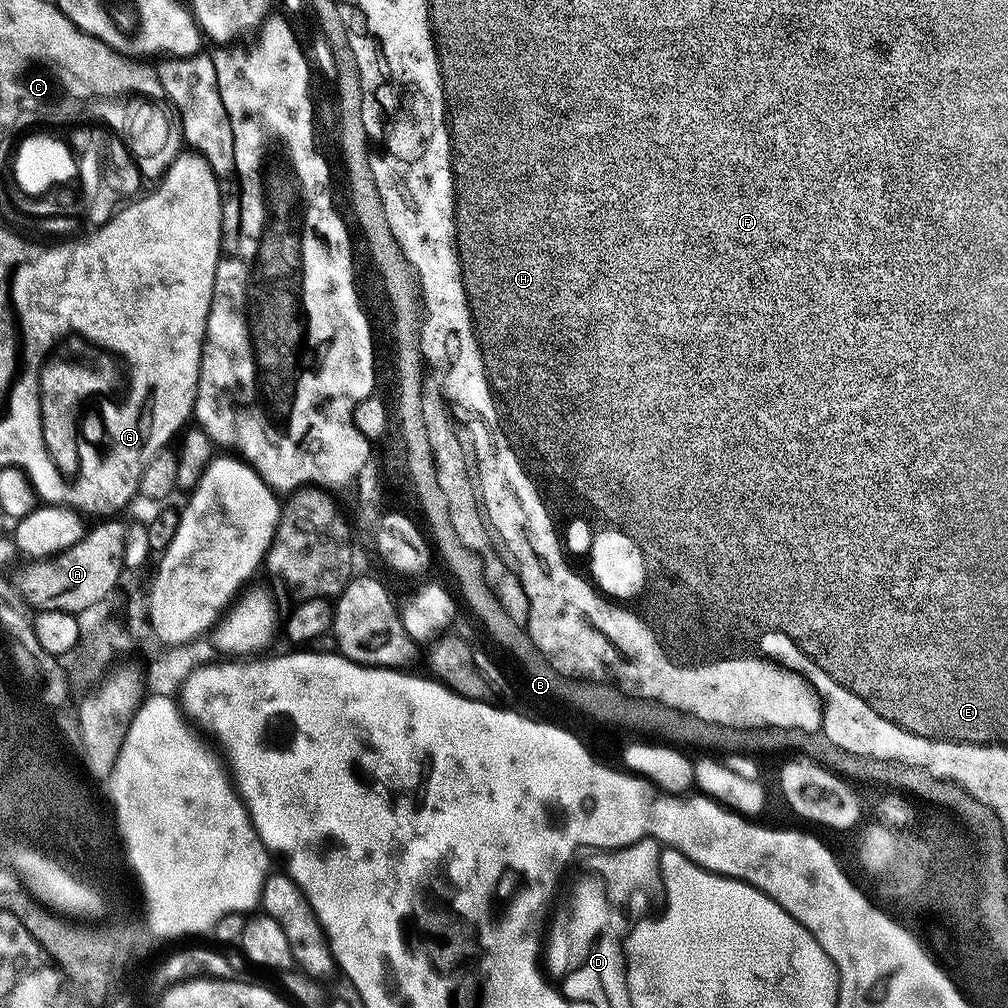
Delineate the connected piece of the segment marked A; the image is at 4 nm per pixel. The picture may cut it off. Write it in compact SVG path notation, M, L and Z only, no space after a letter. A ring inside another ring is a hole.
M106 518L99 521L98 526L92 527L72 547L68 547L56 557L43 562L29 564L20 574L18 589L29 607L36 610L66 612L76 616L97 602L100 597L107 594L115 584L121 581L124 572L124 554L127 525L121 523L118 518Z

